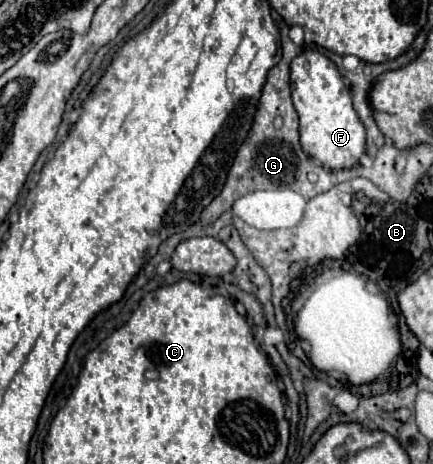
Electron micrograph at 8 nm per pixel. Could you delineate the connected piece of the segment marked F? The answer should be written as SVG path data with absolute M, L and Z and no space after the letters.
M316 49L302 51L290 63L292 101L300 117L300 145L332 171L352 169L366 155L366 129L352 105L352 97L342 93L344 81L334 61Z

